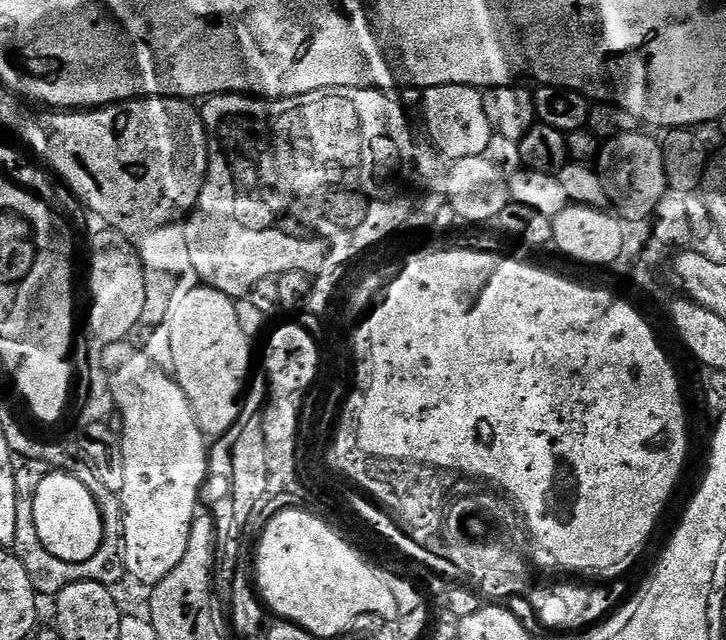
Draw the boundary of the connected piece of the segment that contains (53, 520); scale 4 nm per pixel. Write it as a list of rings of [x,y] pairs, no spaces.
[[[52,470],[42,478],[34,494],[34,523],[43,546],[54,556],[66,562],[85,564],[94,558],[104,542],[103,516],[96,504],[95,491],[91,491],[76,476]]]

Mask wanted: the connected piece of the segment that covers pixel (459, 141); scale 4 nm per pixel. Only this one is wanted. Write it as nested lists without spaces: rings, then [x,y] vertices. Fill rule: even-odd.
[[[443,84],[423,89],[424,124],[428,127],[426,136],[441,157],[448,156],[449,161],[462,158],[483,156],[490,146],[492,127],[490,118],[486,118],[484,92],[471,88],[468,84]]]

